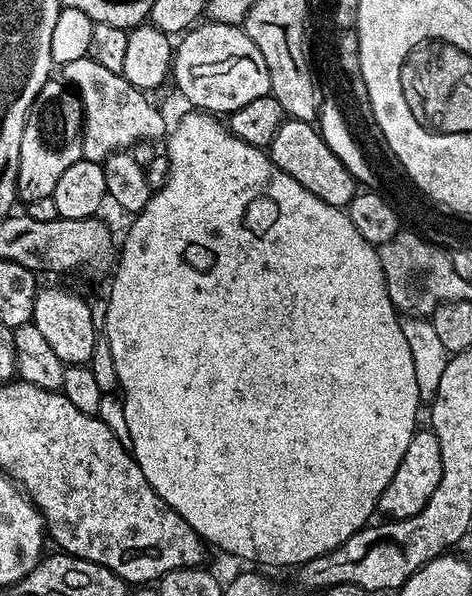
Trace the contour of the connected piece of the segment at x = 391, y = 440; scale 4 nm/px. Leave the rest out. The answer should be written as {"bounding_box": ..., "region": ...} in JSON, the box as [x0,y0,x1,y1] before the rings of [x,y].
{"bounding_box":[104,111,423,567],"region":[[[188,111],[177,121],[177,126],[170,128],[167,133],[167,140],[164,142],[163,153],[169,159],[169,174],[167,175],[166,185],[156,190],[150,196],[147,204],[142,207],[141,212],[132,218],[129,230],[125,233],[125,242],[122,240],[119,245],[119,256],[117,264],[111,274],[113,282],[109,285],[107,293],[106,311],[106,331],[104,337],[110,344],[112,362],[115,363],[115,375],[118,376],[120,392],[125,392],[125,433],[128,448],[133,457],[139,463],[139,471],[147,475],[147,483],[191,527],[198,533],[205,542],[206,546],[222,549],[225,553],[230,553],[233,557],[242,557],[245,561],[258,561],[261,565],[294,565],[300,567],[306,565],[311,559],[319,555],[327,555],[335,551],[351,535],[355,535],[366,525],[370,524],[372,513],[378,512],[377,504],[387,491],[387,483],[391,483],[391,475],[399,468],[399,463],[403,463],[403,455],[407,451],[407,446],[411,444],[411,439],[417,433],[419,422],[417,422],[417,412],[423,408],[423,402],[419,395],[419,387],[415,383],[415,363],[411,360],[411,351],[407,348],[407,339],[403,335],[401,326],[402,318],[397,312],[397,308],[391,303],[391,295],[387,295],[387,287],[383,279],[383,267],[381,266],[380,252],[359,231],[355,231],[355,223],[351,223],[348,212],[344,208],[323,203],[311,191],[304,189],[287,171],[283,171],[274,161],[269,158],[268,152],[262,146],[252,145],[243,139],[239,139],[233,134],[228,124],[220,116],[204,111]]]}

